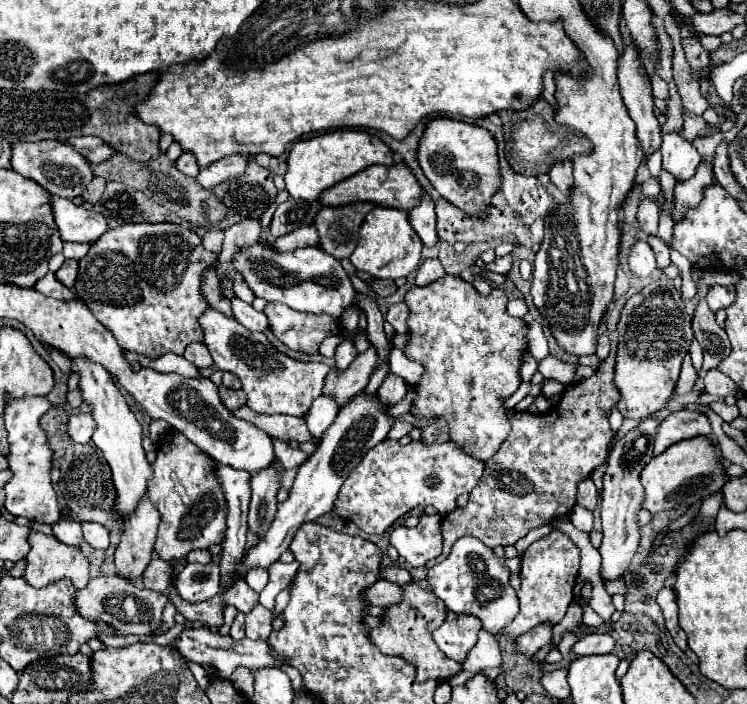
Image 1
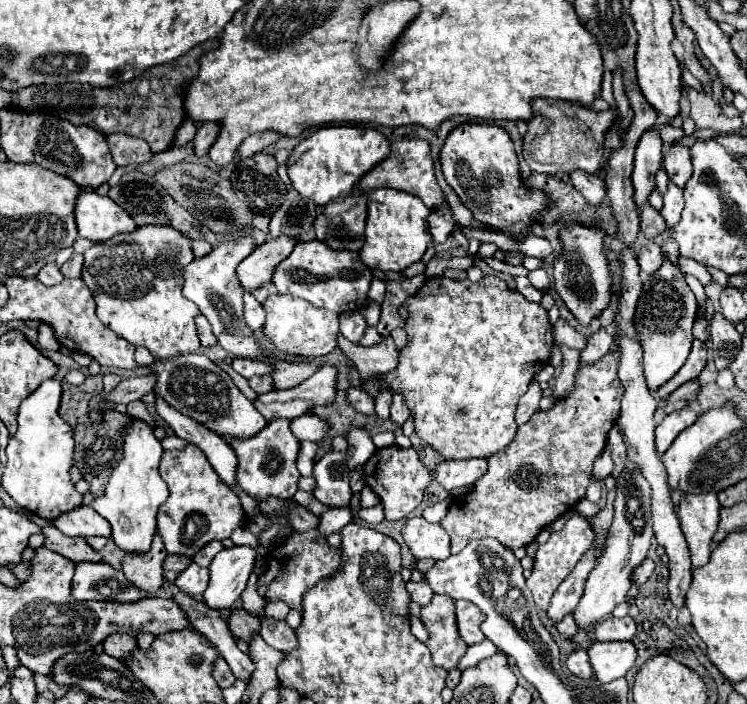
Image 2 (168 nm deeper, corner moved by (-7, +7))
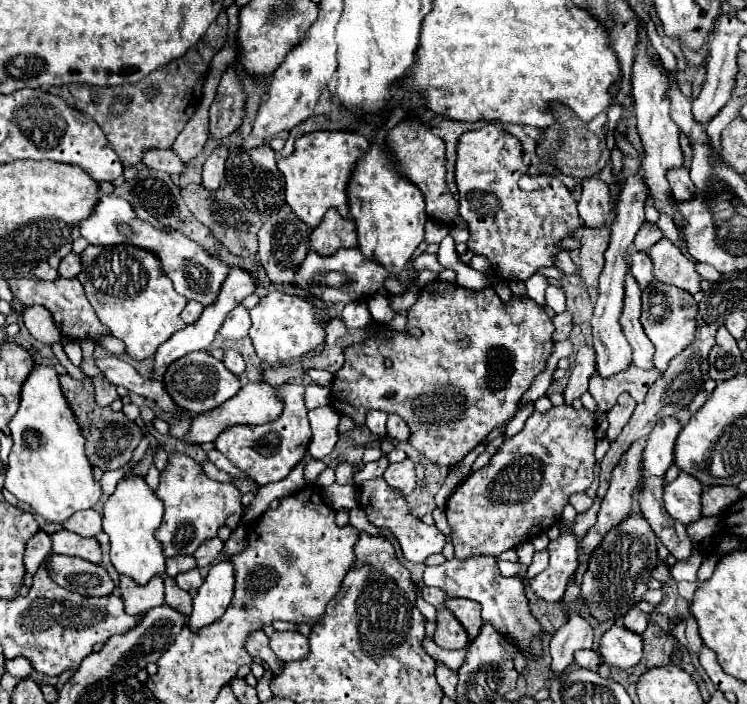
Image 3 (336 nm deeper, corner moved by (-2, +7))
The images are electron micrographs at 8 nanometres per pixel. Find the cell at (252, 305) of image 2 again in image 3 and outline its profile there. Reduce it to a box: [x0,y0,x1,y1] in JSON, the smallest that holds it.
[220,304,250,340]

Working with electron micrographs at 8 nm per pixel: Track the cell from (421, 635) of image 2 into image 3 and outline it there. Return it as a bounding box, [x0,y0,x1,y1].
[424,638,466,670]

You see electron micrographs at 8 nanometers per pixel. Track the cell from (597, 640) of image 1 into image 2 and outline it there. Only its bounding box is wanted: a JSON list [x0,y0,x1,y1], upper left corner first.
[595,616,635,642]

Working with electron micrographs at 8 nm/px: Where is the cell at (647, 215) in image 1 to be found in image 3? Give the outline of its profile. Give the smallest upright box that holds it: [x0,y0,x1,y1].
[634,222,662,252]

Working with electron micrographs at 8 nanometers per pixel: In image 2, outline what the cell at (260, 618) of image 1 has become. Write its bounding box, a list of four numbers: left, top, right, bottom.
[259,616,297,652]

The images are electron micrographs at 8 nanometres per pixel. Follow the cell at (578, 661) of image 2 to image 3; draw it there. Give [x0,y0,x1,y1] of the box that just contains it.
[574,650,600,670]

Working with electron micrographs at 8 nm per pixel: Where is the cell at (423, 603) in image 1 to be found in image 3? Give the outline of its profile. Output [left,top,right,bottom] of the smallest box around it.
[434,608,470,650]

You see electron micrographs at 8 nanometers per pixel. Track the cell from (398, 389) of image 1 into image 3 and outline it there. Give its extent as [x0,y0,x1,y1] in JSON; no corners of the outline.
[388,414,410,442]

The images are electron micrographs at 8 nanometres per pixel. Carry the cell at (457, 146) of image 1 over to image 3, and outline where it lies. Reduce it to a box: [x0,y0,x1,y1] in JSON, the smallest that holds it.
[456,124,582,282]

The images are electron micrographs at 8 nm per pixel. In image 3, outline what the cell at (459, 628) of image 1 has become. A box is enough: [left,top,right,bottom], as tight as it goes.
[444,598,482,640]

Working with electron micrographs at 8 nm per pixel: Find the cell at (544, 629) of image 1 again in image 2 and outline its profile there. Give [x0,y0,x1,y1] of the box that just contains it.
[547,542,603,624]

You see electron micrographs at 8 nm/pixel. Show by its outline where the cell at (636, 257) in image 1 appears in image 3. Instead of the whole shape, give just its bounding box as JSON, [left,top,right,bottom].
[630,252,654,290]

